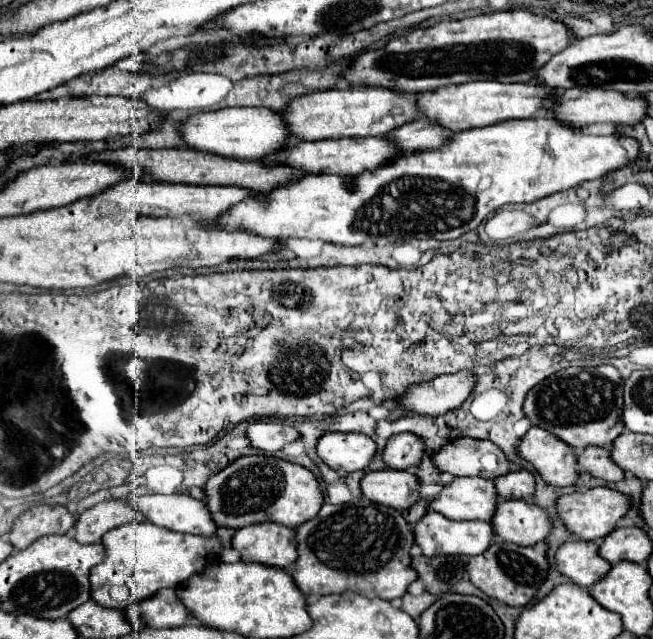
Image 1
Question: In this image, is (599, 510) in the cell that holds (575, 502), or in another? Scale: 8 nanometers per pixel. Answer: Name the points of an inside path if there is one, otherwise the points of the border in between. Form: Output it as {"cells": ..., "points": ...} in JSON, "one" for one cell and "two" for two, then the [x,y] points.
{"cells":"one","points":[[586,508]]}

